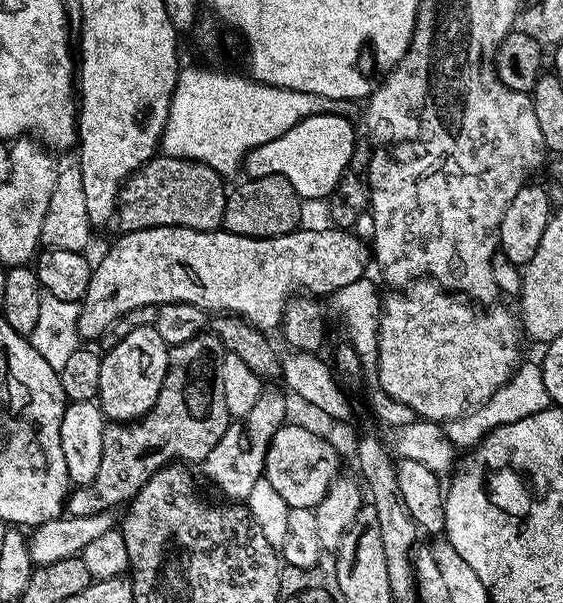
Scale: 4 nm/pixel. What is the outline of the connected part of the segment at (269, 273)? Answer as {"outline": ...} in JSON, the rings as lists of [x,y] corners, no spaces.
{"outline":[[[169,226],[168,228],[144,228],[136,232],[125,232],[110,246],[110,251],[103,256],[99,262],[93,263],[90,271],[90,279],[88,280],[88,292],[80,303],[80,318],[78,320],[78,337],[79,339],[97,340],[106,329],[116,320],[120,320],[120,316],[124,316],[128,312],[132,312],[136,308],[144,308],[145,306],[167,306],[173,302],[180,304],[192,304],[196,308],[207,312],[221,312],[226,316],[233,316],[242,319],[244,322],[250,323],[260,331],[271,332],[270,330],[277,331],[279,329],[282,314],[286,310],[286,303],[291,298],[295,297],[299,292],[305,292],[310,296],[333,296],[338,290],[347,287],[348,284],[353,284],[361,278],[367,277],[368,271],[372,266],[372,250],[365,241],[362,241],[346,228],[333,228],[331,230],[314,232],[306,231],[304,229],[293,230],[290,234],[284,236],[272,236],[271,238],[253,238],[252,236],[240,236],[228,232],[225,228],[216,230],[193,230],[192,228],[180,228],[179,226]]]}

